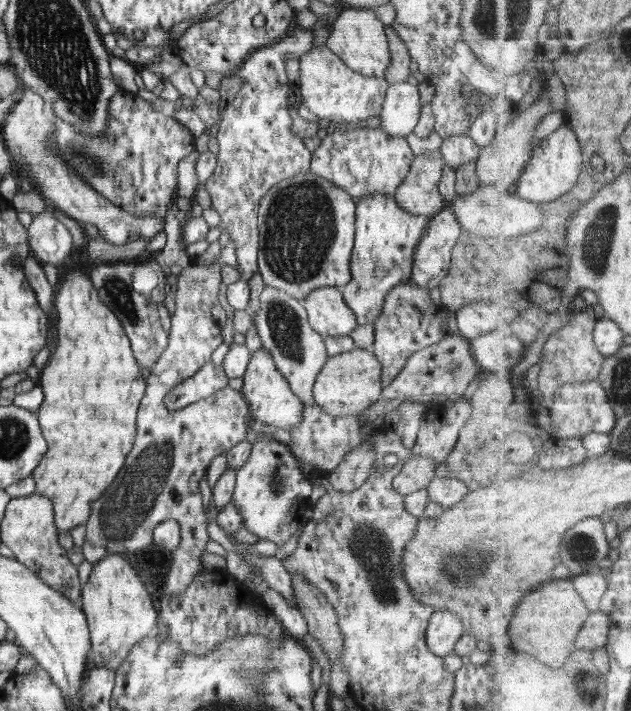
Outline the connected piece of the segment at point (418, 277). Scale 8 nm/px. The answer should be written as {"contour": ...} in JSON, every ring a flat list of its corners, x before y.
{"contour":[[449,204,430,219,415,250,412,284,429,290,439,286,448,274,451,252,461,232,462,227]]}

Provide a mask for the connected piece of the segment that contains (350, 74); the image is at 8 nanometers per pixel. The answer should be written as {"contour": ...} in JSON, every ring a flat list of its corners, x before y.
{"contour":[[327,47,310,50,299,61,302,104,318,118,356,124,359,120,379,116,382,112,385,93,390,86,385,78,369,78,351,70]]}

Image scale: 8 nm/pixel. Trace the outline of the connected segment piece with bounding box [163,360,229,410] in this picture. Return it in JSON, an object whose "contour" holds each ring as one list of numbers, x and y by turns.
{"contour":[[210,360,190,378,168,391,164,404,168,410,184,409,194,402,213,396,218,390,228,388,228,380,223,365,217,365]]}

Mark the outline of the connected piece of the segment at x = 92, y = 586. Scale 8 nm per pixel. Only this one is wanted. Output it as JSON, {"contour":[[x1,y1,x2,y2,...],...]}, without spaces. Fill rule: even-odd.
{"contour":[[120,555,110,556,94,565,81,590,80,607,90,634,89,660,98,668,116,670,136,643,152,635,159,614,140,576]]}

